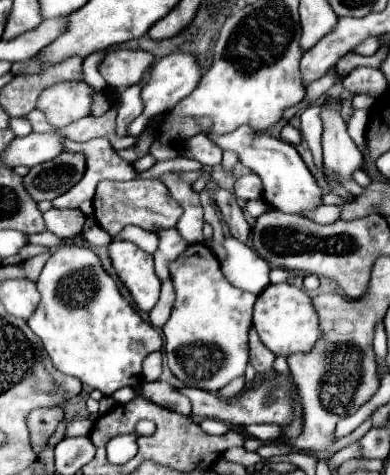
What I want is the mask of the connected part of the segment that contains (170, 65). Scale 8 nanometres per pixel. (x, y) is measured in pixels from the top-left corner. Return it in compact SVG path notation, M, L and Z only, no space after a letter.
M175 52L175 54L169 54L169 56L161 58L159 62L155 62L143 78L147 78L147 82L141 90L141 100L143 100L145 108L143 108L142 114L129 125L127 130L131 136L139 136L155 116L171 112L179 100L183 100L187 94L191 94L191 90L195 90L199 78L201 78L201 70L199 70L199 64L195 62L193 54Z

